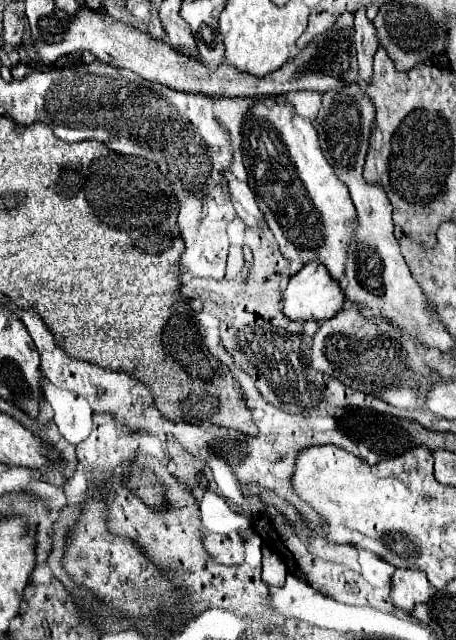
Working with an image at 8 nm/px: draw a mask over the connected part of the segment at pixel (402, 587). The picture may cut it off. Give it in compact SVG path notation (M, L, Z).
M398 568L392 576L392 594L390 600L396 608L410 612L416 604L430 600L434 596L434 588L430 586L428 578L420 570L402 570Z

